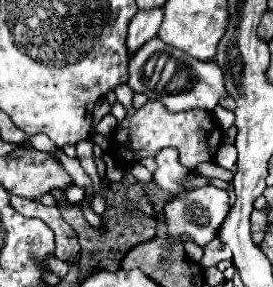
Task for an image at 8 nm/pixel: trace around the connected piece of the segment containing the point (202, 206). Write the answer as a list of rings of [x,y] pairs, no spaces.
[[[205,186],[205,188],[197,188],[197,190],[183,192],[183,194],[169,198],[165,202],[163,210],[165,210],[165,224],[167,224],[169,240],[181,242],[181,244],[185,240],[191,240],[203,248],[217,236],[217,232],[229,212],[229,194],[227,194],[227,190],[221,190],[215,186]]]

